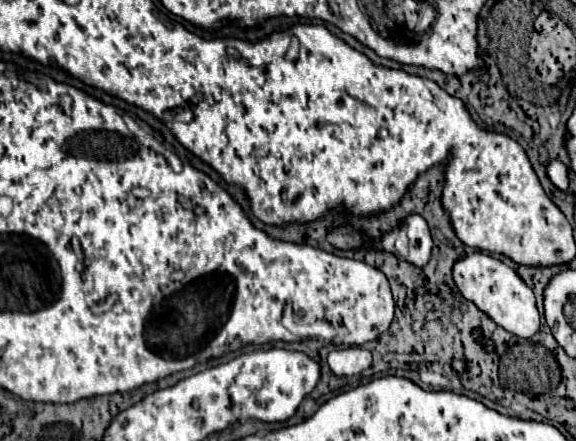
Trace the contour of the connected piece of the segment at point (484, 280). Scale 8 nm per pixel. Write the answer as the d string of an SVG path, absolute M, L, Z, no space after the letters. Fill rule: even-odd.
M474 253L456 261L452 275L462 297L472 301L486 315L490 315L496 321L496 325L524 339L532 337L540 329L540 315L536 309L532 289L518 277L514 269L510 269L502 261L484 253Z

